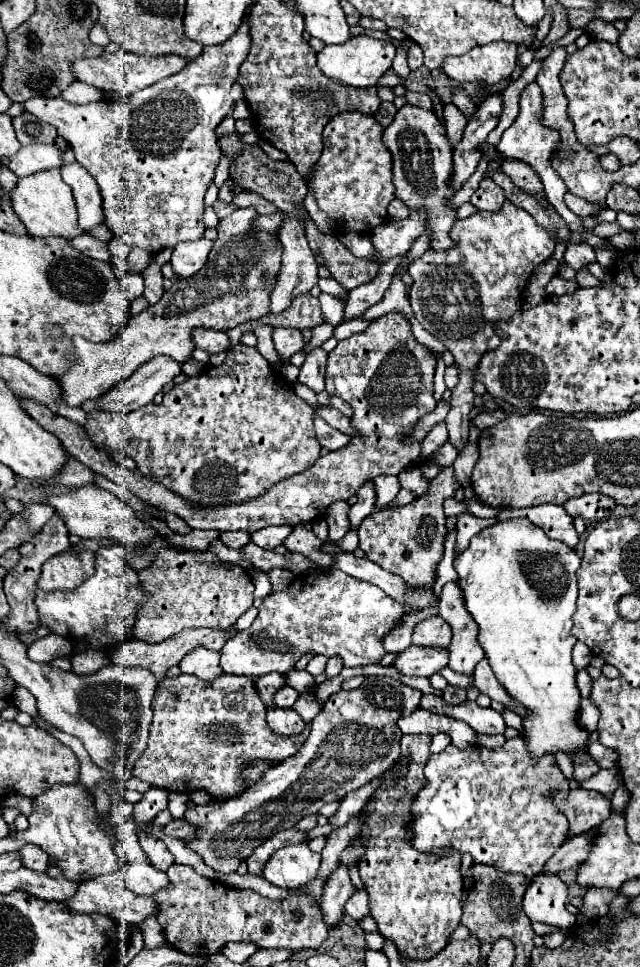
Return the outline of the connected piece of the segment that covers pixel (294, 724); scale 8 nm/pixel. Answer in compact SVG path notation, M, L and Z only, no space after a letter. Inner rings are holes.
M268 709L270 729L280 737L300 735L306 727L302 717L294 709Z

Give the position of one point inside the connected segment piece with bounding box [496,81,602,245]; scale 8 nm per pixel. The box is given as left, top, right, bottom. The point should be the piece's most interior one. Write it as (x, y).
(526, 139)

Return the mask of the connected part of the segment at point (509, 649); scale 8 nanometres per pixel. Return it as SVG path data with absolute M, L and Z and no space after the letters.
M510 519L510 521L498 521L496 525L492 527L486 527L484 531L480 531L478 535L474 535L470 539L470 545L464 553L460 553L456 559L454 559L454 569L458 573L458 585L462 589L462 595L464 595L464 605L466 605L466 611L472 615L472 619L478 623L478 643L480 647L484 649L486 653L486 659L490 661L490 667L496 675L496 679L502 683L502 687L506 689L506 693L522 703L528 711L526 717L522 717L522 737L524 737L524 743L528 747L528 753L532 757L540 757L540 755L556 755L556 753L568 753L568 757L576 755L578 751L588 751L588 731L584 727L580 727L580 723L576 723L576 715L580 711L580 691L576 687L576 667L572 663L572 647L576 645L576 637L572 637L572 615L576 611L576 597L578 597L578 585L576 585L576 569L580 567L580 557L564 543L560 541L552 541L546 537L546 533L536 527L534 523L528 523L528 521L520 521L520 519Z

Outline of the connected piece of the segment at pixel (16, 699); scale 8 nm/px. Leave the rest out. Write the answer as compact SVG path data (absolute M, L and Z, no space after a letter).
M16 686L13 693L13 702L20 711L28 713L32 718L38 713L35 697L24 687Z

